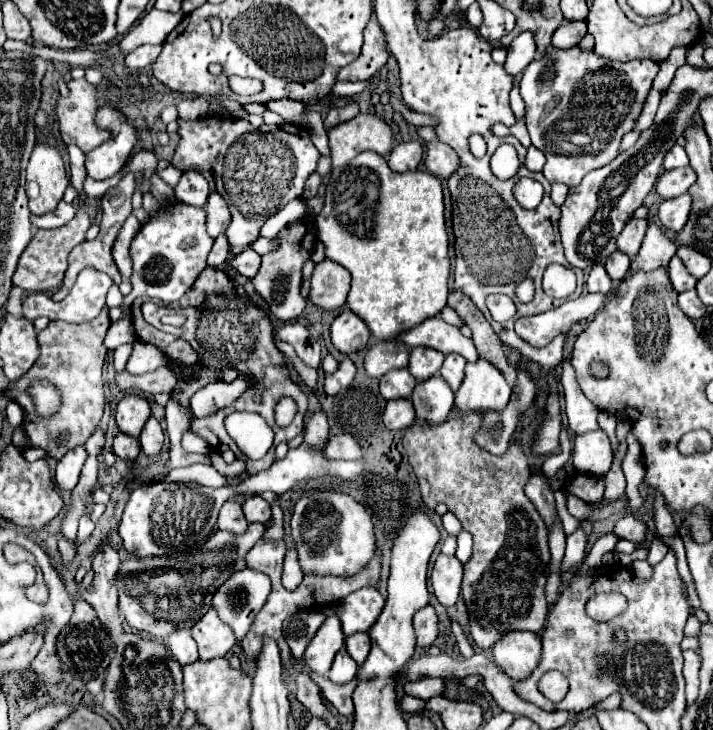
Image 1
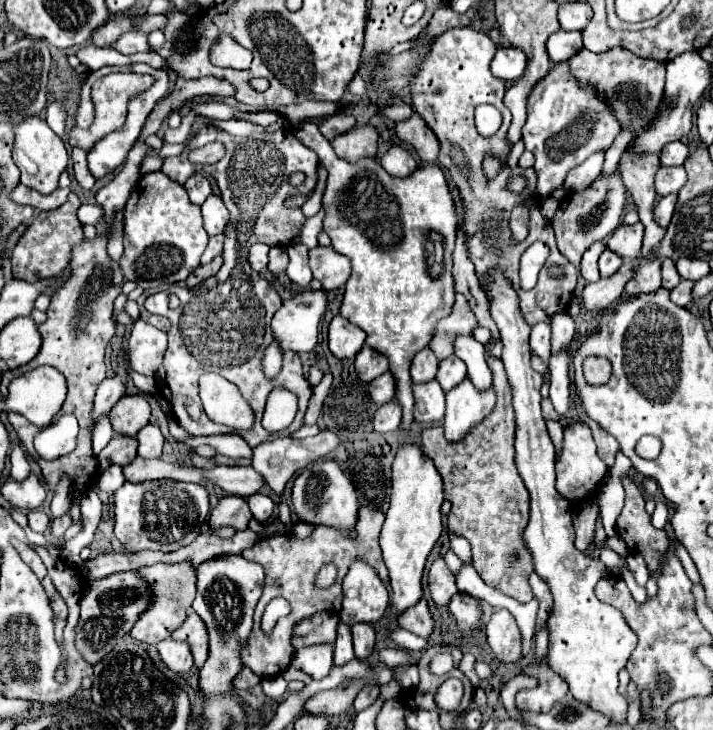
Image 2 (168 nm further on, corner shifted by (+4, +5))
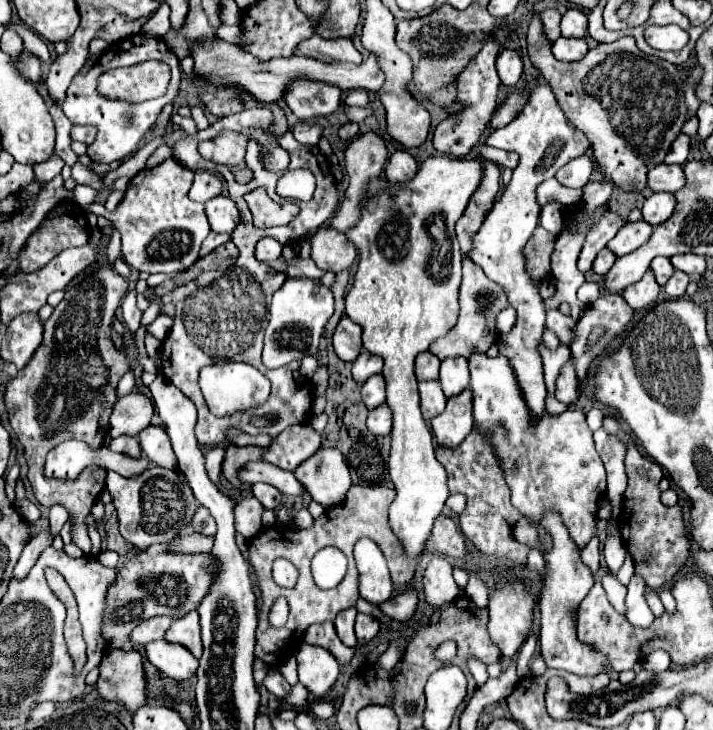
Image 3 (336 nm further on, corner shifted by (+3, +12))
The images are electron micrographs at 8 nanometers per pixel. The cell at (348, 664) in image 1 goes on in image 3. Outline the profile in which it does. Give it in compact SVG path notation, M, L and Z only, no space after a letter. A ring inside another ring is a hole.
M348 608L348 610L342 610L342 612L336 616L336 620L334 620L338 638L340 638L342 644L348 646L348 648L356 648L356 646L358 646L356 634L354 634L354 618L356 618L356 608Z

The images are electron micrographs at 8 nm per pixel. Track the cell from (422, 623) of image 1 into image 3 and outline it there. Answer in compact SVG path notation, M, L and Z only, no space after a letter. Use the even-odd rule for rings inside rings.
M406 590L392 596L392 600L386 600L384 604L380 604L380 610L398 622L408 622L414 616L416 606L418 606L416 590Z

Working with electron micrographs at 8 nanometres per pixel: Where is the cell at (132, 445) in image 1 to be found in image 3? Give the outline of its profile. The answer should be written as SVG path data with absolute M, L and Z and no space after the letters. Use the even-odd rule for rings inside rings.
M118 436L118 438L112 438L108 444L108 450L112 452L120 452L120 454L128 454L132 458L140 458L140 444L134 436Z

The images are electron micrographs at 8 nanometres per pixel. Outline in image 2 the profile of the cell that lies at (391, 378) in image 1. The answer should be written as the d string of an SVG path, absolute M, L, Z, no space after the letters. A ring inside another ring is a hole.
M387 371L381 377L373 379L369 383L369 389L367 391L369 391L371 401L377 403L377 405L383 405L383 403L393 401L395 399L395 379L393 379L393 375Z

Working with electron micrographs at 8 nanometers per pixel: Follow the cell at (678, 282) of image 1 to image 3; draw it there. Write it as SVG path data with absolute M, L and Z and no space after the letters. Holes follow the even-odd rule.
M658 256L656 260L652 260L650 268L654 270L656 280L658 280L658 284L660 284L660 286L664 286L664 284L670 280L670 276L674 274L674 266L672 266L670 258L664 258L664 256Z

